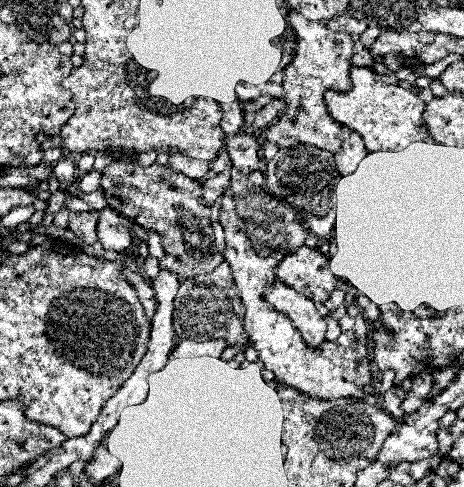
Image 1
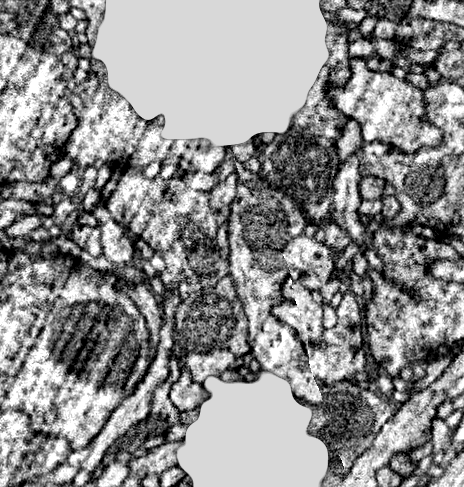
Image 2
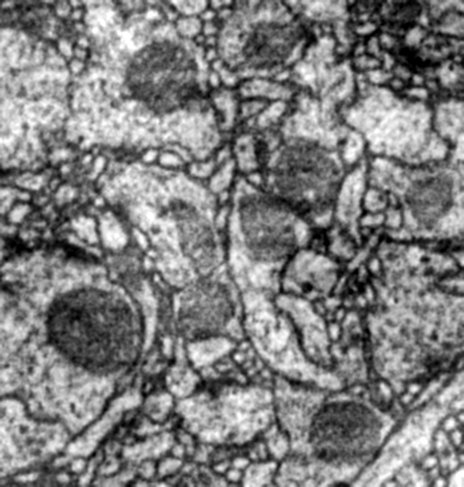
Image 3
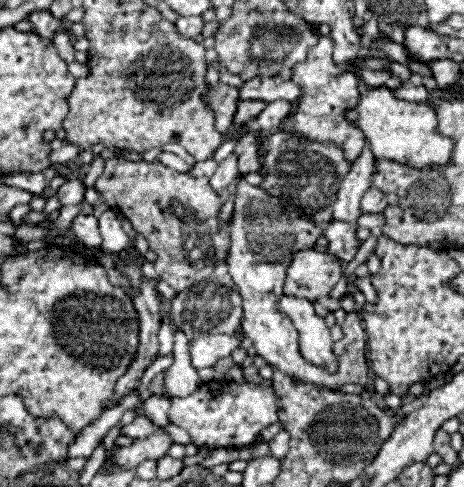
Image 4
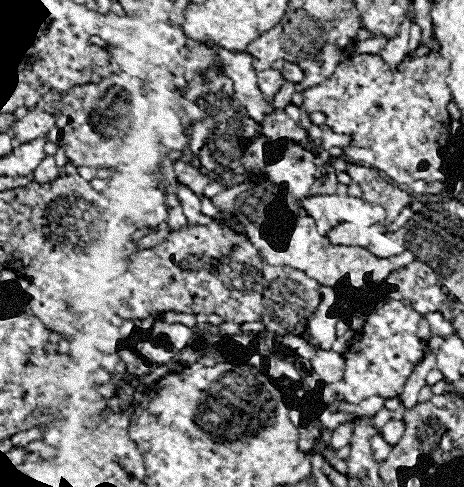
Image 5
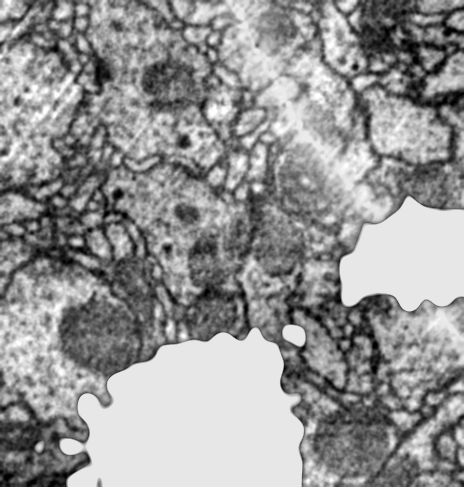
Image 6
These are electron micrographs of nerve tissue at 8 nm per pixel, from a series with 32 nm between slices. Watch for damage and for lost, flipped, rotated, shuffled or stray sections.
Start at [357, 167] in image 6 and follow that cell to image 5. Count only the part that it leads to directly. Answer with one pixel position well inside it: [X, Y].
[238, 65]

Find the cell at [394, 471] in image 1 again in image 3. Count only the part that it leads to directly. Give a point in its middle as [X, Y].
[411, 478]

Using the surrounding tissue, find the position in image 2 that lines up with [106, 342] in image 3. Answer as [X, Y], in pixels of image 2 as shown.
[110, 354]

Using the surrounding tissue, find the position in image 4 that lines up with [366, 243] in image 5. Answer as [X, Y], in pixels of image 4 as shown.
[302, 334]

